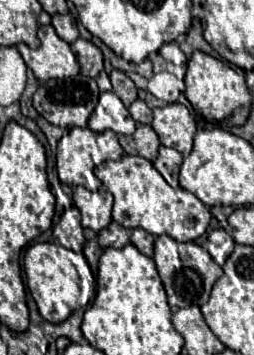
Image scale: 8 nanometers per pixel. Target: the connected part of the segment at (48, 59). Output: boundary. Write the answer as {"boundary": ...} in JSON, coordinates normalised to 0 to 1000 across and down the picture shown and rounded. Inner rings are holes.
{"boundary":[[[201,70],[154,76],[146,104],[161,127],[146,138],[114,138],[106,127],[75,121],[67,138],[106,177],[106,189],[138,206],[154,228],[193,228],[193,223],[248,223],[248,217],[287,217],[311,206],[311,177],[272,132]]]}

